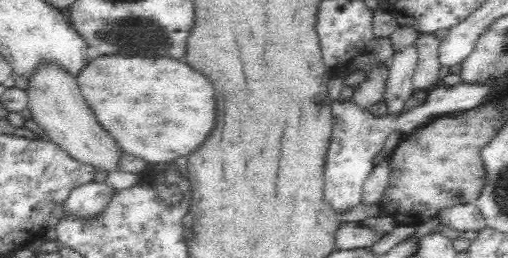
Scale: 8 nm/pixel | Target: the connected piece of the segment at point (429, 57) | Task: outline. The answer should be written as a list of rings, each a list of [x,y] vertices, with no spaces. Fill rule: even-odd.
[[[435,32],[417,33],[414,47],[418,52],[418,63],[412,76],[412,85],[419,90],[434,88],[439,80],[438,72],[441,69],[437,60],[440,41]]]

